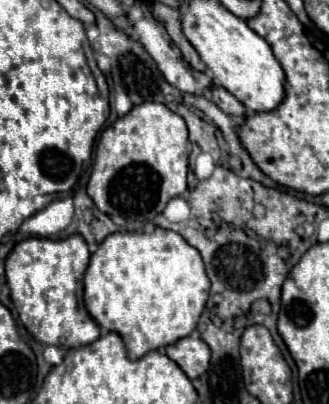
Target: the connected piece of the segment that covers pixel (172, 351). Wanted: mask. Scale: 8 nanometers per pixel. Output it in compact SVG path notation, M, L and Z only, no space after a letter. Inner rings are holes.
M184 337L166 347L166 355L190 377L200 377L210 363L210 347L198 337Z

